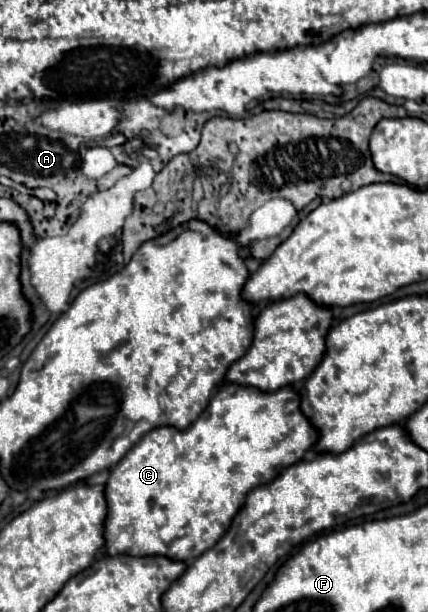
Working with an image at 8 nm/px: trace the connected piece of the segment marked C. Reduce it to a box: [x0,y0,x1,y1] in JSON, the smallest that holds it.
[106,384,318,562]

